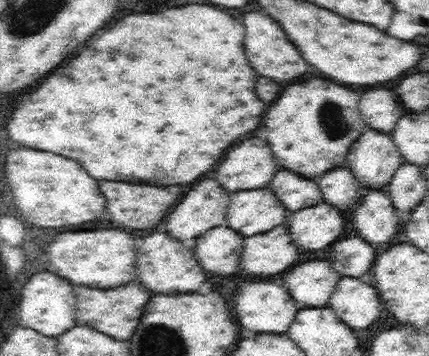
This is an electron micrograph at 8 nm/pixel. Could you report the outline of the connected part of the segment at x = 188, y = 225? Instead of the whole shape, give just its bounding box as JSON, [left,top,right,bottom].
[166,178,231,243]

